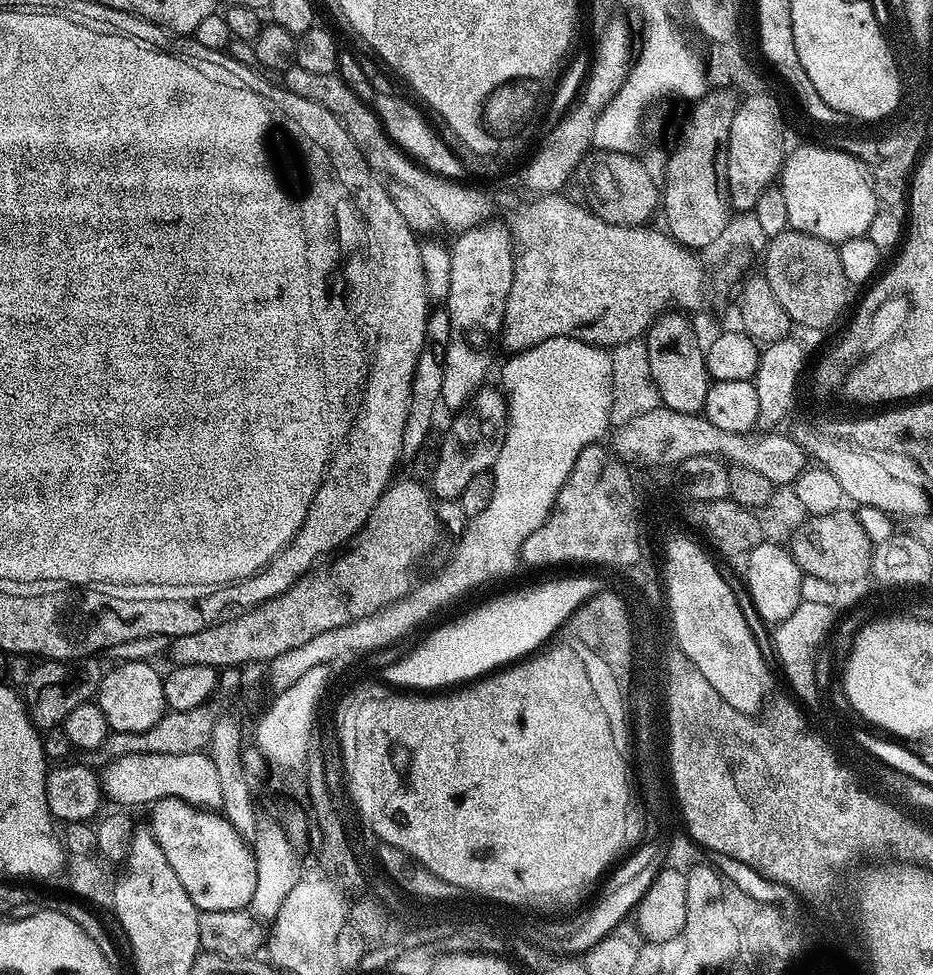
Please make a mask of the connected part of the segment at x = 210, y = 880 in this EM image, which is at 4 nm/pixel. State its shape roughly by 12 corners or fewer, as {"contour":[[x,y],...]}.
{"contour":[[162,797],[150,831],[201,912],[247,909],[249,841],[216,810]]}

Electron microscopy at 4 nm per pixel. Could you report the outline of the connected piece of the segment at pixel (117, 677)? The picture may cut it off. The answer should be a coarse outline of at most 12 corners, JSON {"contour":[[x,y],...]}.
{"contour":[[144,660],[109,667],[94,700],[114,732],[150,730],[169,711]]}

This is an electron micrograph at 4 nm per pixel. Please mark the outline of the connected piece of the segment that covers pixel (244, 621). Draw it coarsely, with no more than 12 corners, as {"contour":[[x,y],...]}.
{"contour":[[389,483],[350,546],[194,634],[171,663],[267,662],[405,596],[440,532]]}

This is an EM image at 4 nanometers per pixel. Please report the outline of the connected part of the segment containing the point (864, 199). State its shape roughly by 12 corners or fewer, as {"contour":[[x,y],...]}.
{"contour":[[812,142],[778,177],[789,229],[867,236],[878,204],[860,161]]}

